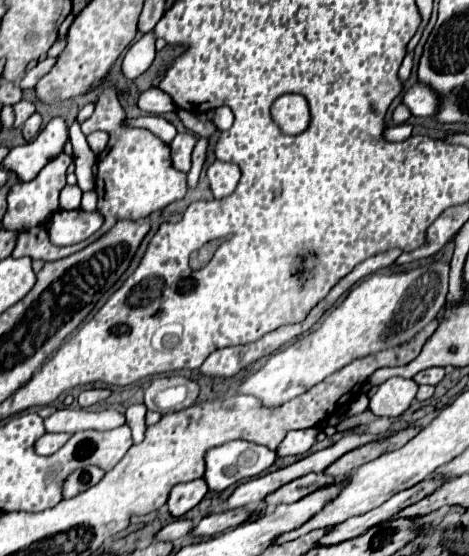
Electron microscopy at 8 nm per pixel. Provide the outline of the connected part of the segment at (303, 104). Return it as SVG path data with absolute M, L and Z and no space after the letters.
M284 94L272 106L272 116L276 124L289 135L302 133L311 120L306 99L300 94Z

